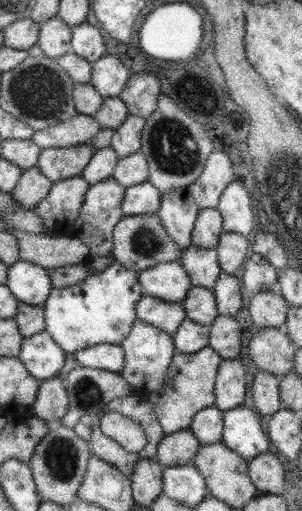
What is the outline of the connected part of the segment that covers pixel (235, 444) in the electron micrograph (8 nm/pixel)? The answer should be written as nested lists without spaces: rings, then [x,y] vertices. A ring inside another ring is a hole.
[[[239,405],[222,412],[223,427],[221,443],[233,450],[245,461],[267,451],[268,440],[262,432],[259,414],[250,408]]]

